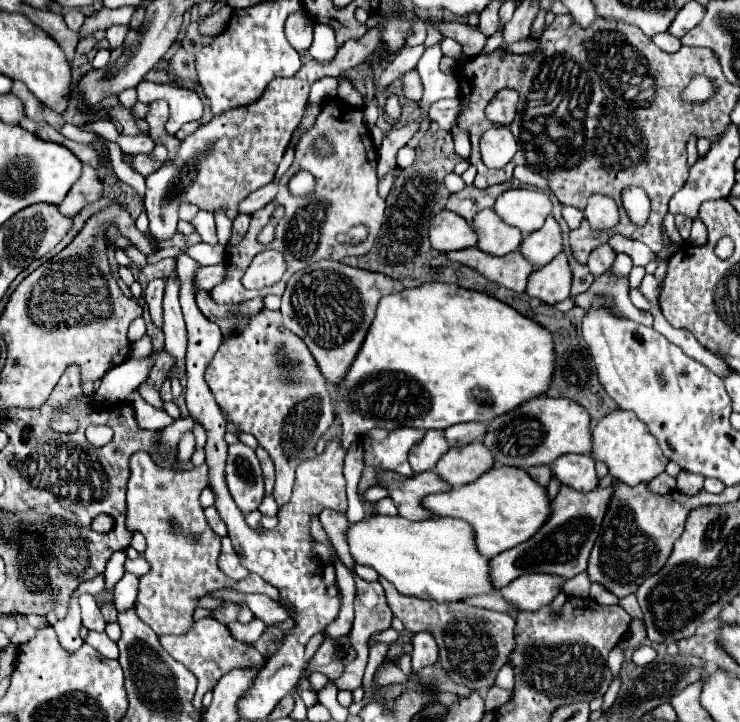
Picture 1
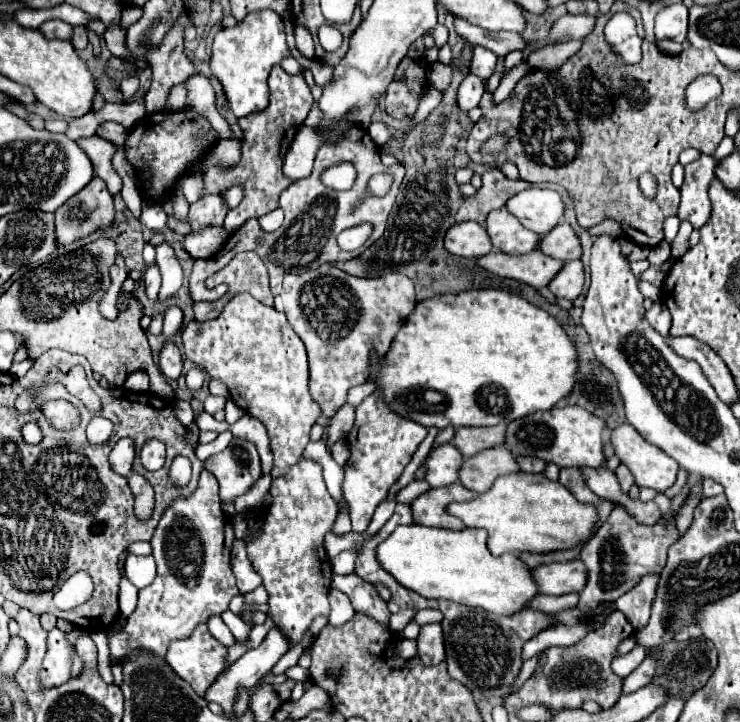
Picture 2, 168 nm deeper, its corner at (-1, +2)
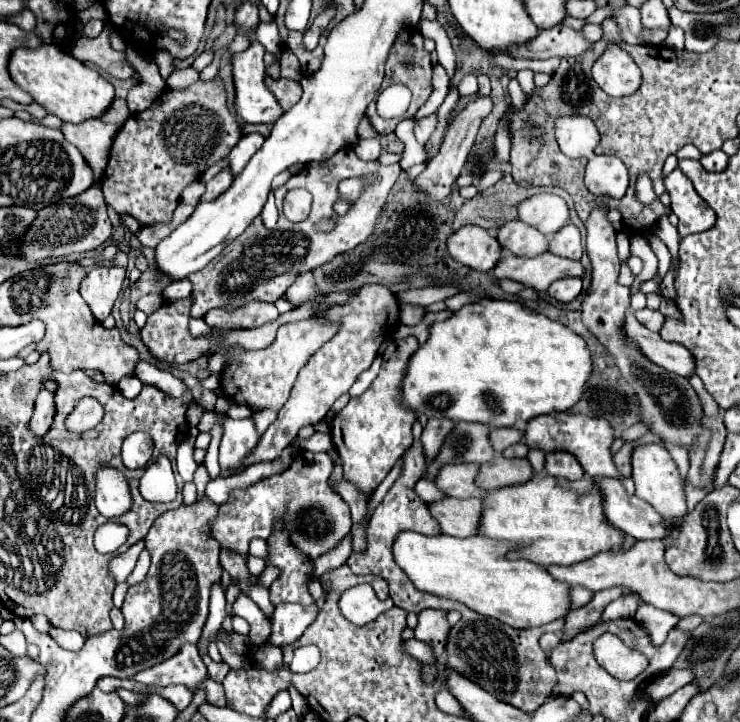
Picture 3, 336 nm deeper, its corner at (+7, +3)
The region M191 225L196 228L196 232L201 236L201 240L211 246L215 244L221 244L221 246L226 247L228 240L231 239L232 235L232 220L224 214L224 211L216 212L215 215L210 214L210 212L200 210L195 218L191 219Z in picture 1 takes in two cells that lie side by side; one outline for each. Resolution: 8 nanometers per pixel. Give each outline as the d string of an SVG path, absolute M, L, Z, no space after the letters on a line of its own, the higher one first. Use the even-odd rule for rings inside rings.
M200 210L195 218L191 219L191 225L196 228L196 232L201 236L201 240L211 246L218 244L218 236L216 232L216 221L214 215L210 212Z
M224 211L216 212L214 220L216 221L218 243L226 247L232 235L232 220L224 214Z

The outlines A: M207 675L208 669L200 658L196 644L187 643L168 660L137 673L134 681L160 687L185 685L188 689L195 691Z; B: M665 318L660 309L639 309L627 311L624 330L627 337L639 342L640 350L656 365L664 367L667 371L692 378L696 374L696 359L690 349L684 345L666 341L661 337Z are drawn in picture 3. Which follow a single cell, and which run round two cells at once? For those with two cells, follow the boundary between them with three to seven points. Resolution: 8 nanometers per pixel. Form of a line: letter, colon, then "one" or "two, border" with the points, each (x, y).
A: one
B: two, border (634, 312), (633, 315), (641, 324), (658, 332)

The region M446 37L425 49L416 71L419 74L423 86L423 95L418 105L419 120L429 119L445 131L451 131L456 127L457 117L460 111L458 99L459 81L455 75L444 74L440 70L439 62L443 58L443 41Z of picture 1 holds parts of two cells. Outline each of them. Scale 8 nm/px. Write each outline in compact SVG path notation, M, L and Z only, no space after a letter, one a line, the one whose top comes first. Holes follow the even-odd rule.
M442 36L441 40L425 49L416 71L419 74L423 86L423 95L418 105L419 120L428 118L431 105L441 99L458 99L459 81L455 75L444 74L440 70L439 62L443 58L442 52L443 41L446 37Z
M441 99L431 105L428 119L439 125L441 129L451 131L456 127L459 111L459 99Z

